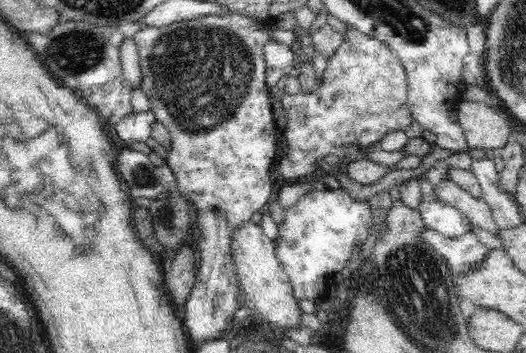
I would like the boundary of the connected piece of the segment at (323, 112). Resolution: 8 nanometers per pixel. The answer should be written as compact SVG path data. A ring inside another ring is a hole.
M347 25L344 44L330 56L325 69L322 86L285 94L282 98L286 115L283 130L286 154L280 162L278 174L286 182L306 181L312 162L322 160L326 154L356 154L358 146L354 146L354 142L360 142L362 152L373 150L386 134L404 130L414 122L407 104L406 69L386 44Z

